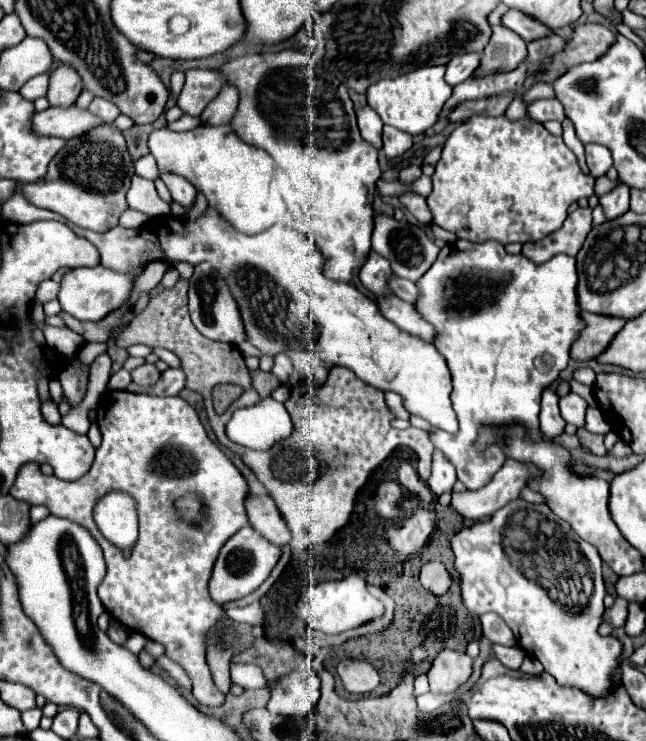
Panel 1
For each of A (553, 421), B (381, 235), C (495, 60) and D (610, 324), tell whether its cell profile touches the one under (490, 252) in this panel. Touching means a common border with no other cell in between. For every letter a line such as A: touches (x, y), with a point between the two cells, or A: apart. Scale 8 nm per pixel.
A: touches (539, 411)
B: touches (430, 267)
C: apart
D: touches (579, 334)

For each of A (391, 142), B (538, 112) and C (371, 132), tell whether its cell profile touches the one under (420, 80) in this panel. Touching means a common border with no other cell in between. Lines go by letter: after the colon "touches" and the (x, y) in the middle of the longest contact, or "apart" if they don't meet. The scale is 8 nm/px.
A: touches (400, 130)
B: apart
C: touches (377, 113)

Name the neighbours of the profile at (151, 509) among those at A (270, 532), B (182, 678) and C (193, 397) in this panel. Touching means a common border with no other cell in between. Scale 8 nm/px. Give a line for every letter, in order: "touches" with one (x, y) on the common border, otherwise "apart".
A: touches (244, 503)
B: touches (183, 669)
C: touches (189, 403)

